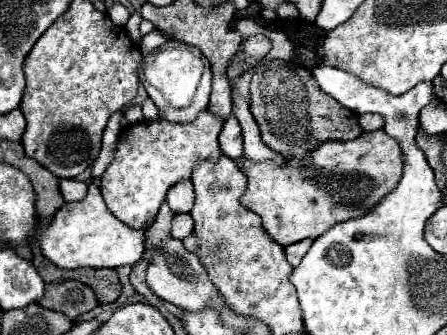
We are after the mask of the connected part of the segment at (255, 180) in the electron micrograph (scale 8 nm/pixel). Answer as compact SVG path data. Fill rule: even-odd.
M384 130L364 132L362 136L350 142L326 142L318 150L314 150L308 158L290 158L286 168L278 168L270 162L252 162L252 160L238 160L238 166L248 176L248 190L242 198L242 204L256 212L262 218L264 230L280 244L290 246L294 242L306 238L318 238L322 232L332 228L338 222L364 216L370 212L386 194L390 194L400 178L402 178L402 150L398 142L386 136Z

